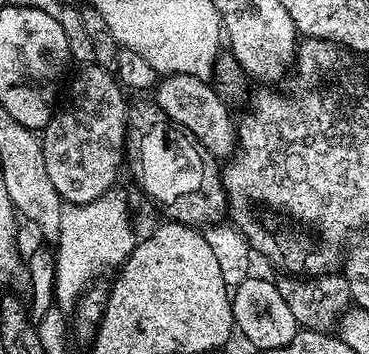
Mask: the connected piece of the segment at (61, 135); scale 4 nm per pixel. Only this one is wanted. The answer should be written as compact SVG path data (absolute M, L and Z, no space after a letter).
M94 63L82 72L68 89L66 86L61 104L41 131L49 180L53 187L57 187L64 202L75 205L93 203L99 196L116 188L119 168L125 165L129 120L129 104L123 98L125 90L114 72Z

